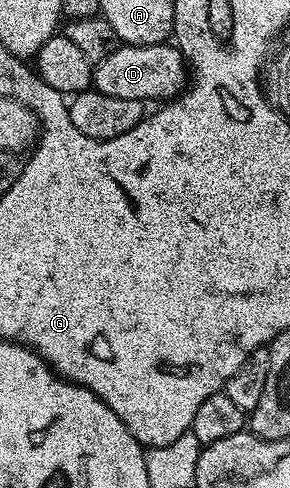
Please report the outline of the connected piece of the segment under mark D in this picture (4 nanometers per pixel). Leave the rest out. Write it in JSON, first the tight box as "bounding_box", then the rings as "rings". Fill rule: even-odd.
{"bounding_box":[92,42,188,102],"rings":[[[170,42],[161,44],[122,44],[108,58],[92,68],[92,88],[112,98],[158,100],[169,102],[181,96],[188,87],[188,65],[180,49]]]}

